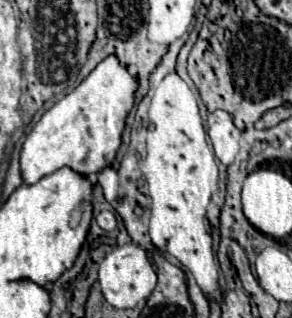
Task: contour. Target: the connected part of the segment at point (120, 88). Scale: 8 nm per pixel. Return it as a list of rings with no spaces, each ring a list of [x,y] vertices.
[[[112,54],[106,56],[70,94],[66,94],[60,102],[56,102],[50,110],[46,110],[42,118],[34,124],[32,132],[26,136],[22,152],[20,152],[20,166],[22,166],[24,182],[38,182],[42,176],[52,174],[64,166],[70,166],[72,170],[92,178],[104,166],[110,166],[120,146],[124,120],[134,106],[136,90],[138,90],[138,78],[132,76],[116,56]]]

